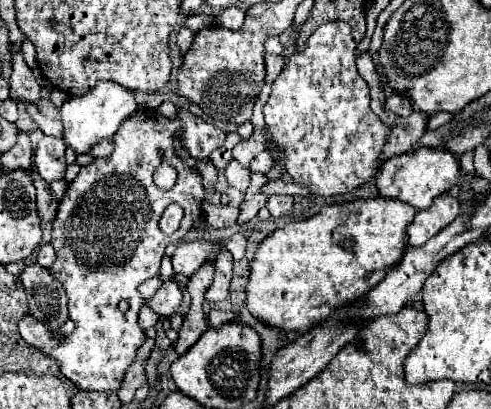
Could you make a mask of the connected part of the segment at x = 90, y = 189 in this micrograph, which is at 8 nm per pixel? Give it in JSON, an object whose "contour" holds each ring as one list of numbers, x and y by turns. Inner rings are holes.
{"contour":[[140,109,120,125,114,135,112,155,80,167,80,173,68,185,58,205,58,221,54,221,52,233,52,247,58,259,50,271,66,289,68,311,76,329,72,335,60,339,32,317,24,317,18,327,22,339,54,357,60,363,62,375,78,389,112,393,120,389,124,371,134,363,136,351,144,343,144,331,138,325,138,311,142,305,138,285,158,275,168,243,188,233,202,215,204,187,196,171,190,167,176,169,178,181,168,191,158,189,152,181,162,161,158,149,166,153,168,163,180,163,176,161,174,149,176,135,192,159,208,159,208,155,226,141,224,131,204,123,190,111,182,111,178,121,170,121,158,111],[170,203,178,203,184,209,184,219,174,235,164,235,158,221],[120,299,128,301,126,313,118,309]]}

